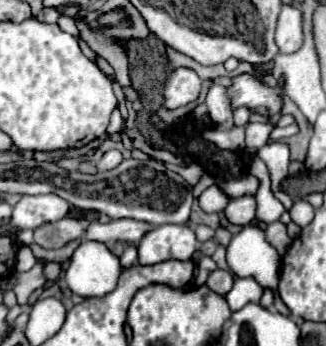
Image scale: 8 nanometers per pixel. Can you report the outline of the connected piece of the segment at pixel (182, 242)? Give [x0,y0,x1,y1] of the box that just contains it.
[139,225,197,265]

